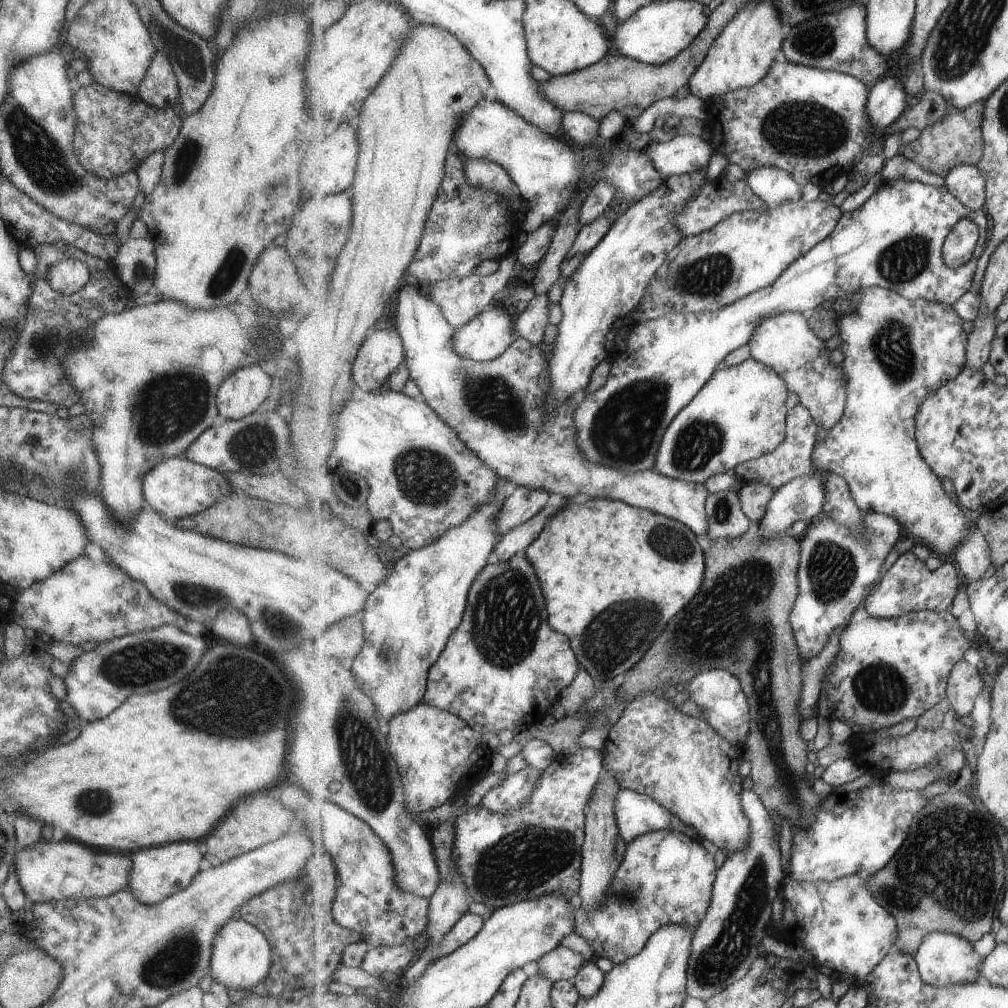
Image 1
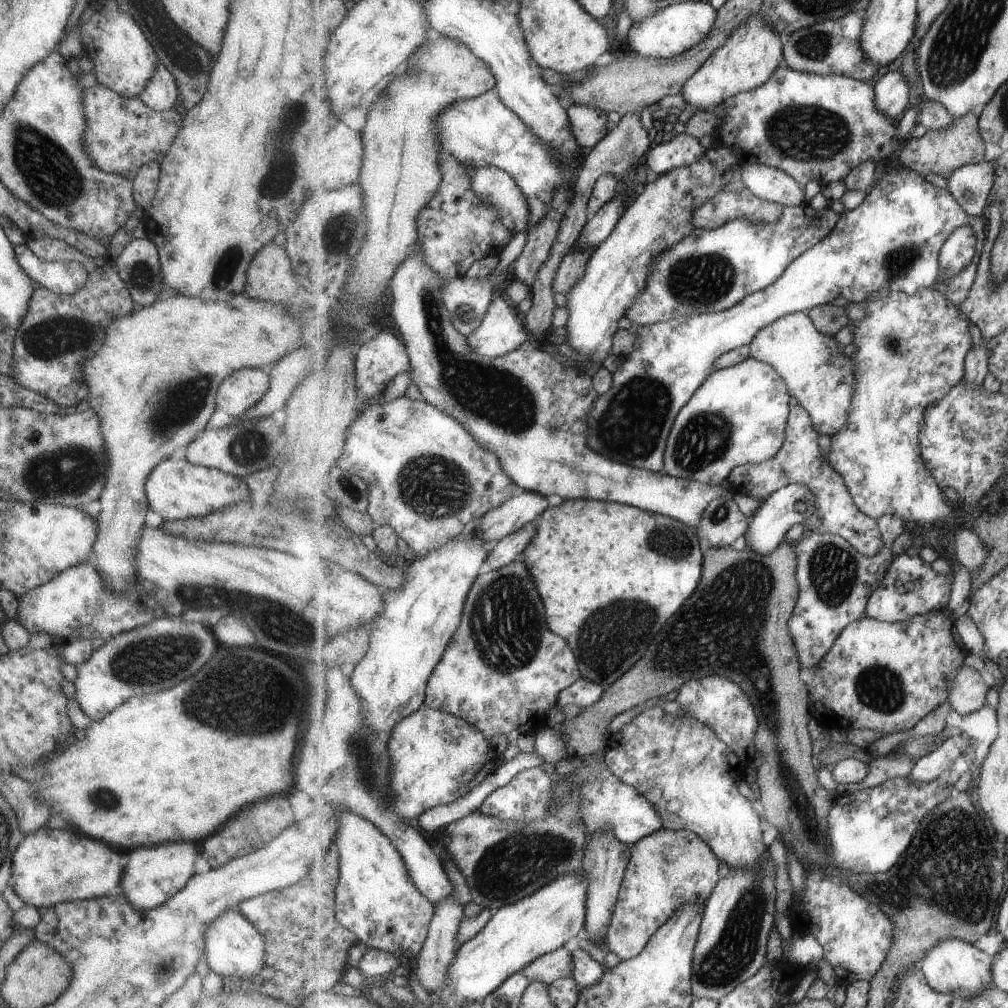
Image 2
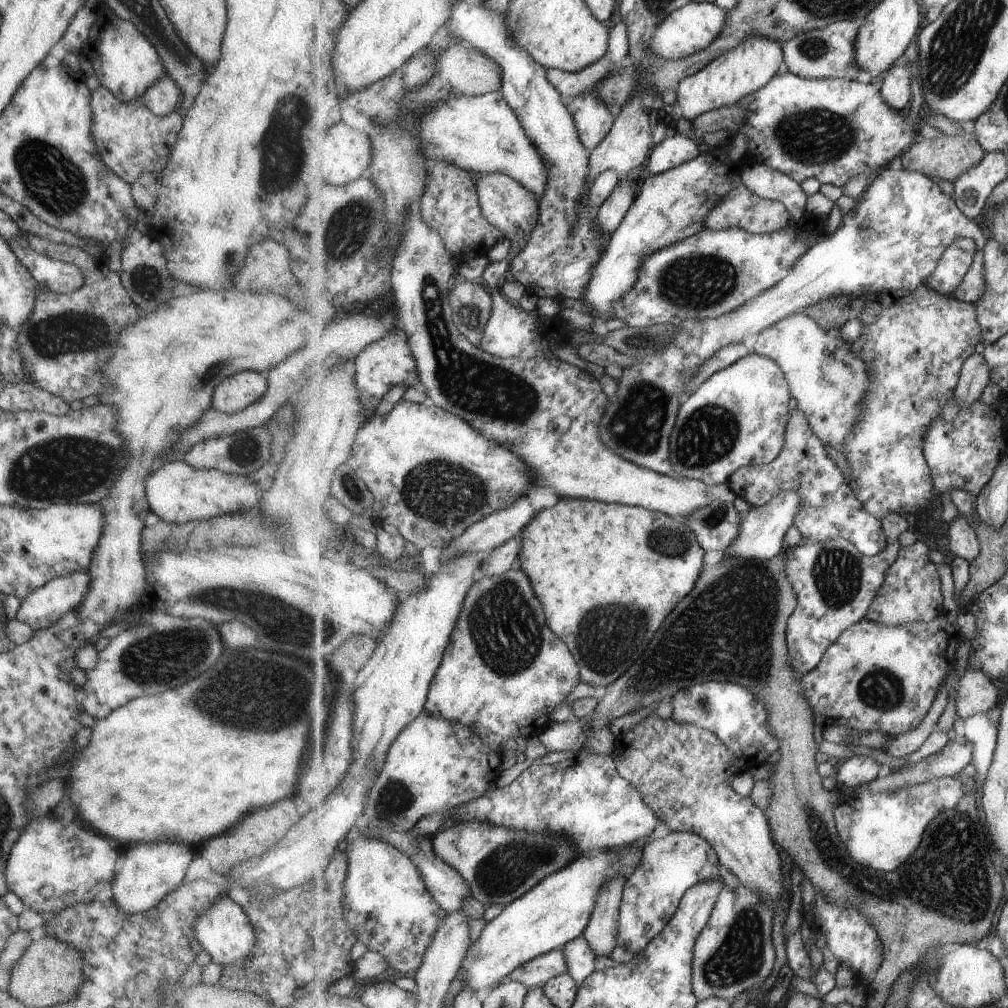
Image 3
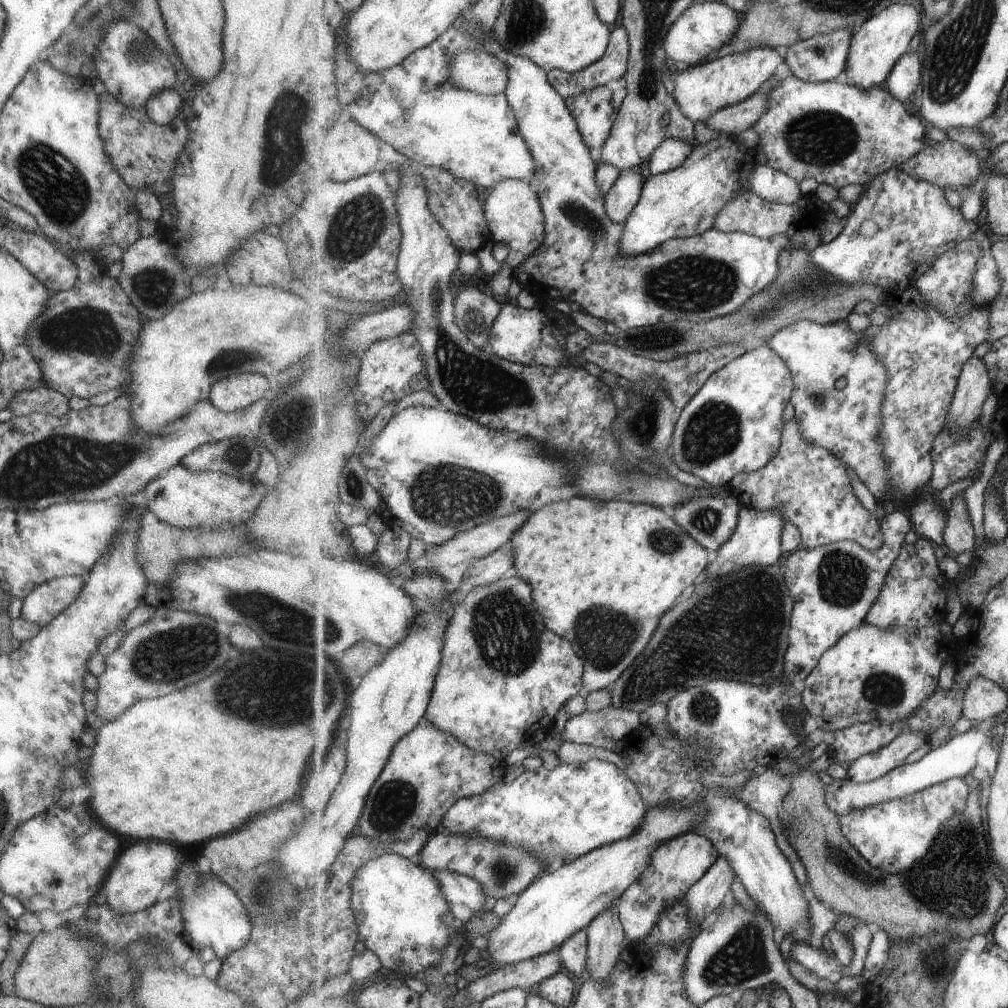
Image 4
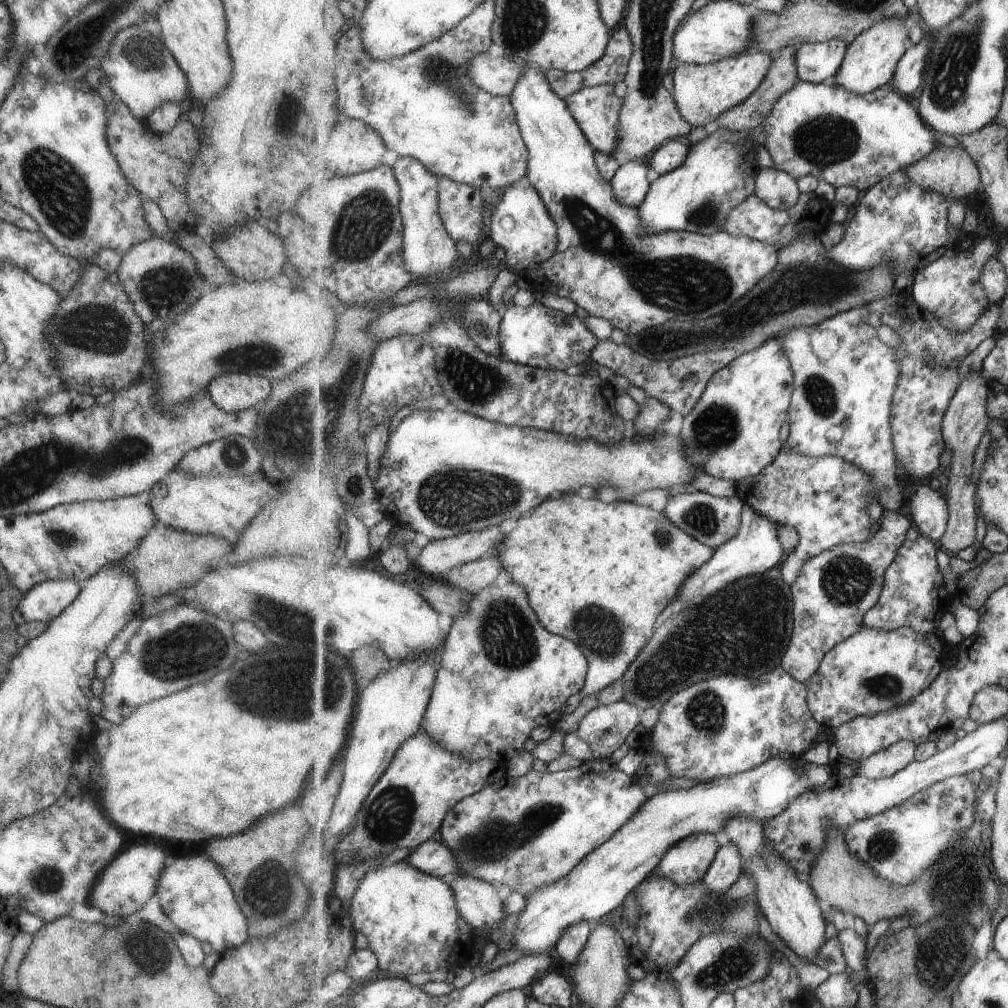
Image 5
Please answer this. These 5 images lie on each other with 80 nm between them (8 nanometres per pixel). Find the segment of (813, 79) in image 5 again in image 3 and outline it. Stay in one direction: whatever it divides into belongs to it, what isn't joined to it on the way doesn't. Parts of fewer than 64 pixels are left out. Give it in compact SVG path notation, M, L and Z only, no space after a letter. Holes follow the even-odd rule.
M844 20L825 29L815 29L792 38L782 44L784 62L789 72L806 79L849 79L857 80L861 69L856 63L856 43L858 30L855 22Z

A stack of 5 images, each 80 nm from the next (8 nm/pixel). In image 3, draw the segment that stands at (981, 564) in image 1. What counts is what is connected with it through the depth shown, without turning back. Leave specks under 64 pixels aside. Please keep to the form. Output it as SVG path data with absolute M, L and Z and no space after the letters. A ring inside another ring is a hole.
M958 515L948 530L950 550L959 557L972 563L980 553L980 540L975 525L969 524L964 515Z

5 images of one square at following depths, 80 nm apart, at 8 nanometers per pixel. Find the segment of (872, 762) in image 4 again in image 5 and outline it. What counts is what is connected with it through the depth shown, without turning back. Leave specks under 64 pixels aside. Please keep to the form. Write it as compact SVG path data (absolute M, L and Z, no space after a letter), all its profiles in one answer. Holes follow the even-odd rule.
M899 740L887 750L881 750L858 765L857 775L869 779L890 778L915 761L917 744L911 740Z

